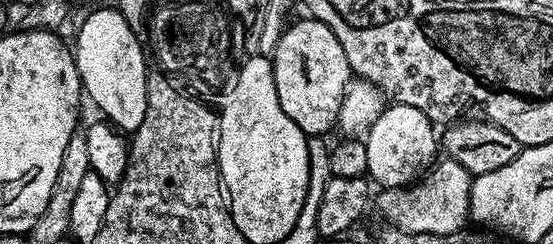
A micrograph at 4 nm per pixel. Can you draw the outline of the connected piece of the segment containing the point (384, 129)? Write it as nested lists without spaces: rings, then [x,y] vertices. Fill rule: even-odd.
[[[391,103],[373,122],[365,137],[369,177],[381,189],[398,189],[415,182],[437,159],[438,136],[434,124],[418,108]]]

